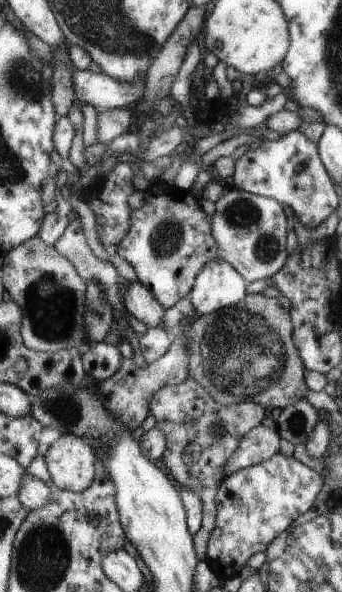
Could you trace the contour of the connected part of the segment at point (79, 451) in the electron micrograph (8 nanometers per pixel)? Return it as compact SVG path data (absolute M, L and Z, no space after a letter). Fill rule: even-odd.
M62 433L43 459L56 489L80 493L93 483L97 456L94 447L82 437Z

